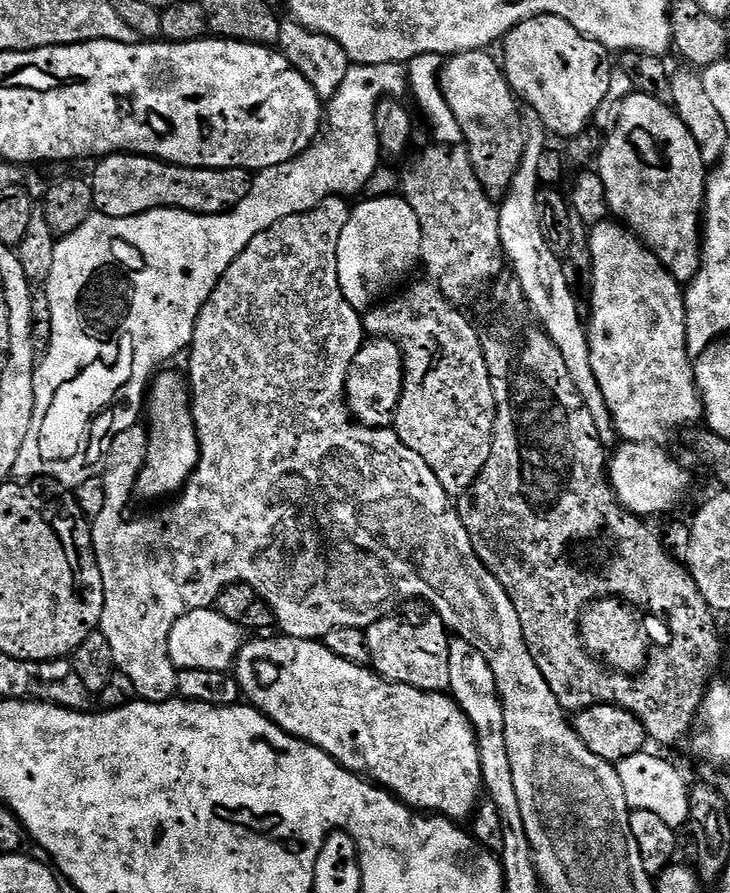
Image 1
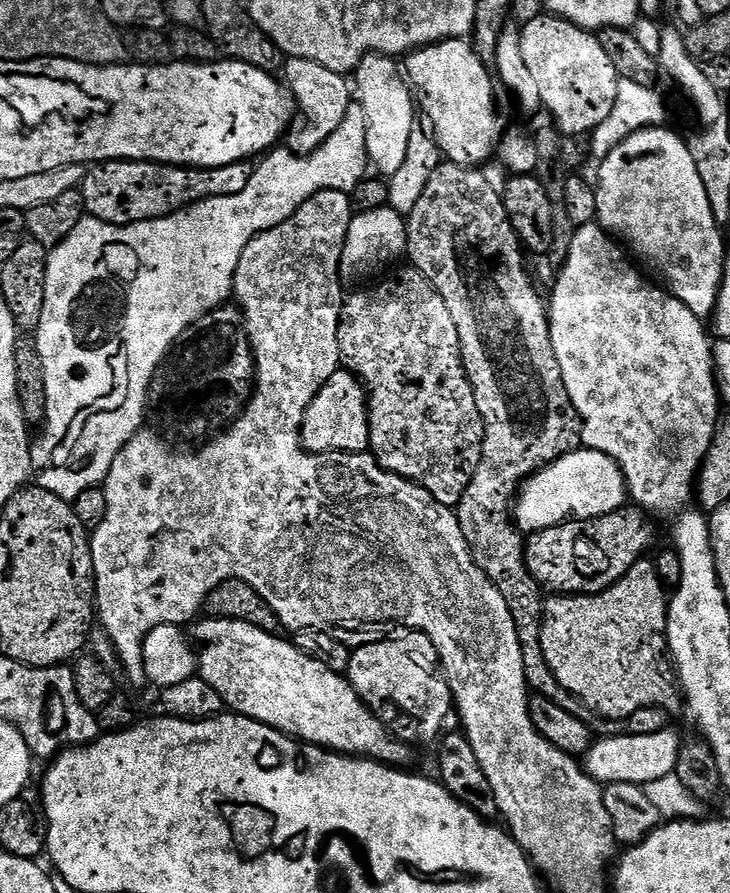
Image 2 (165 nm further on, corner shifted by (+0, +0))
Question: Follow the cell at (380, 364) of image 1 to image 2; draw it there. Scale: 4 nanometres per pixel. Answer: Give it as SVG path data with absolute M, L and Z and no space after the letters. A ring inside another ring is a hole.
M338 370L312 400L302 429L304 447L309 452L367 452L372 442L370 396L359 376L351 370Z

